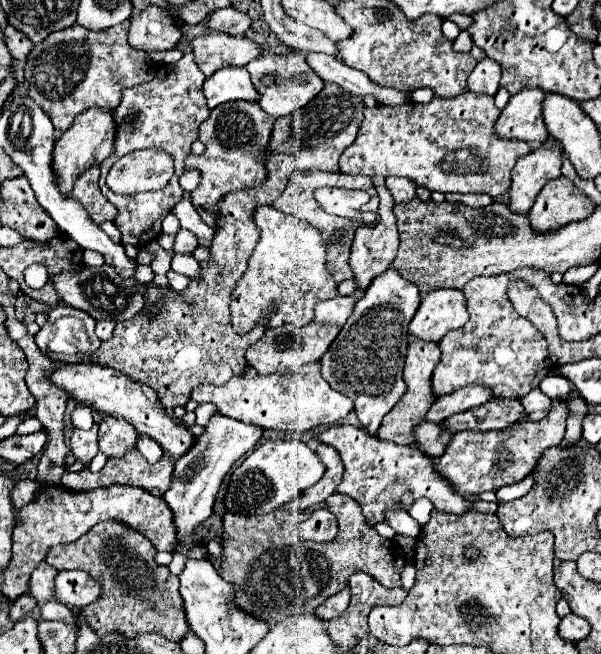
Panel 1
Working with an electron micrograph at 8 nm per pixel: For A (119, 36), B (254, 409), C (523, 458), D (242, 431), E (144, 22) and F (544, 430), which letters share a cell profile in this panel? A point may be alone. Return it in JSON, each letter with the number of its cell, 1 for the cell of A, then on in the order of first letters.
{"A":1,"B":2,"C":3,"D":4,"E":5,"F":3}

